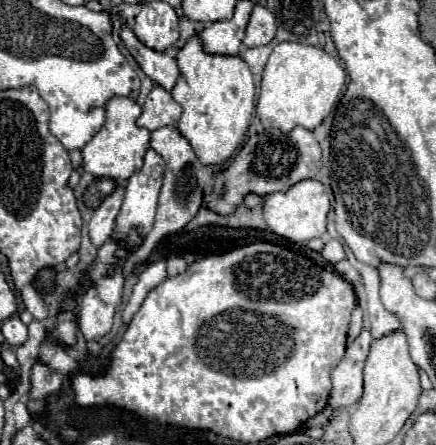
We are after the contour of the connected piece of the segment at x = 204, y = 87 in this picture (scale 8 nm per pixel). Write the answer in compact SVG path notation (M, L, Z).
M196 36L190 38L182 50L178 50L176 60L178 60L178 68L180 68L180 78L178 78L178 82L172 90L172 96L182 106L182 116L176 124L176 128L190 142L192 150L196 152L196 156L202 164L222 166L242 146L242 142L246 138L246 132L248 132L248 126L250 126L252 112L254 112L256 90L254 90L254 78L248 70L248 64L240 56L206 54Z

